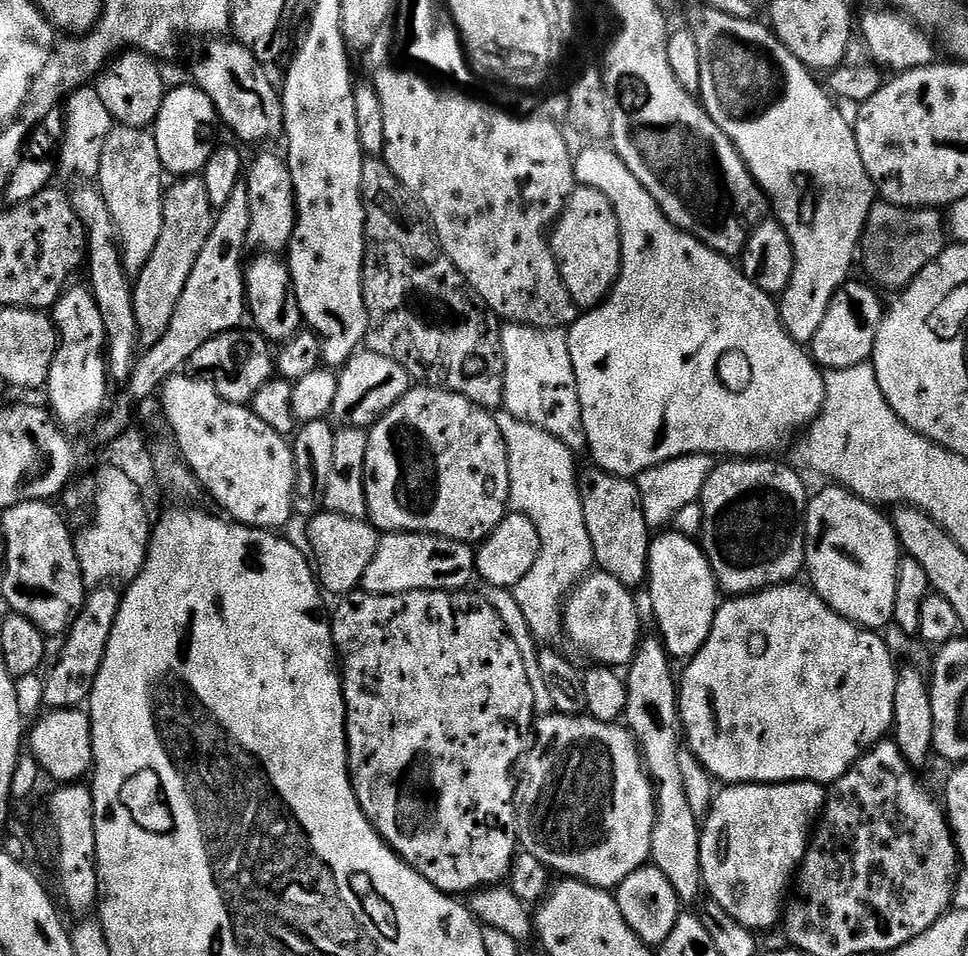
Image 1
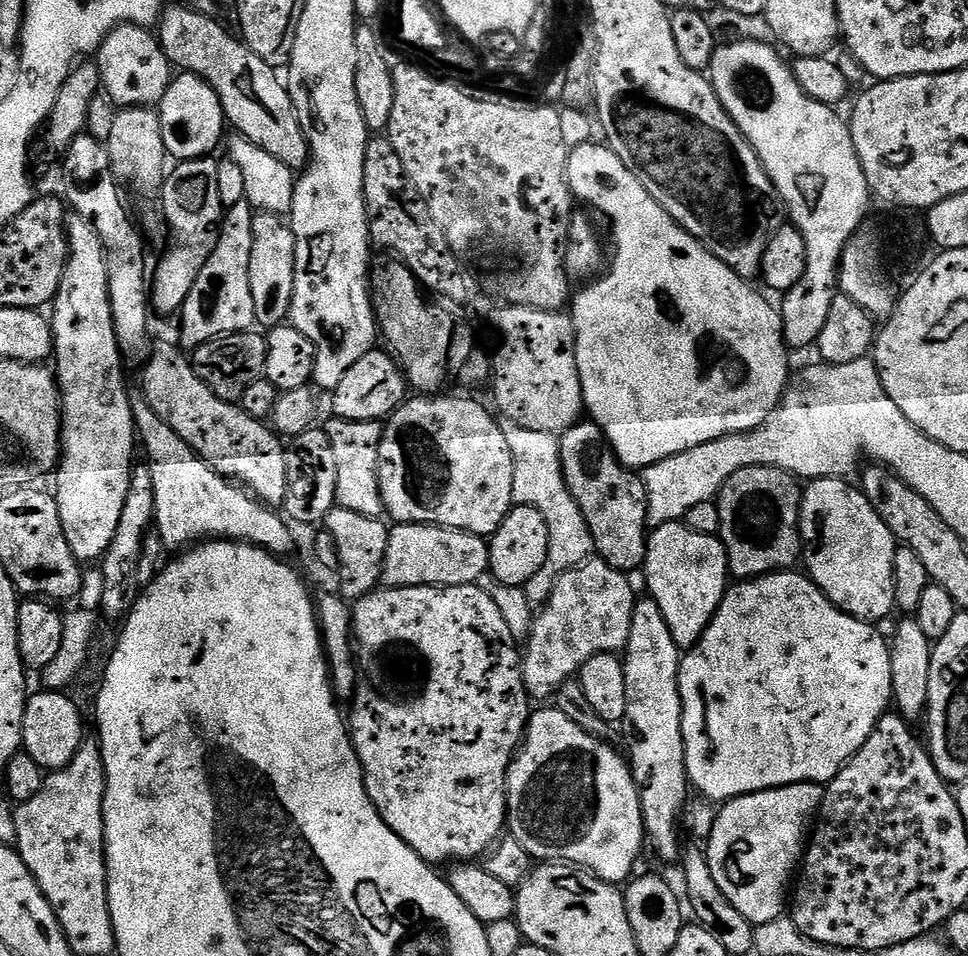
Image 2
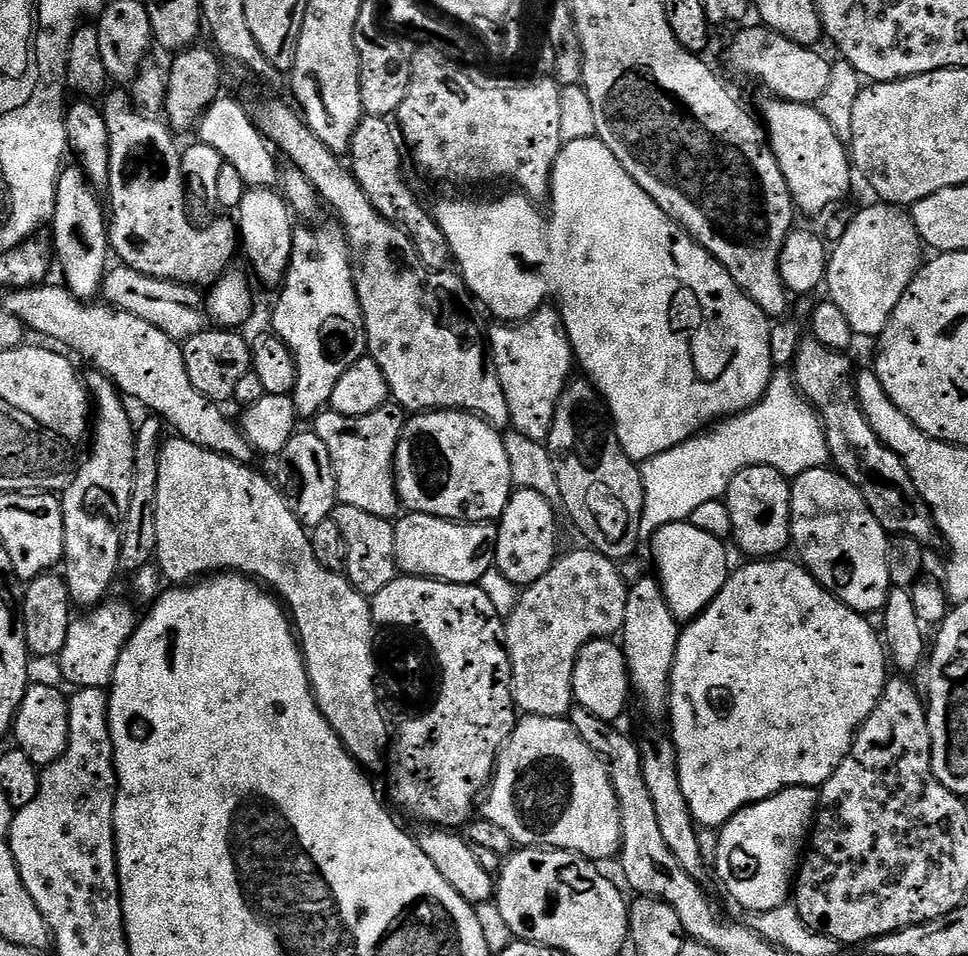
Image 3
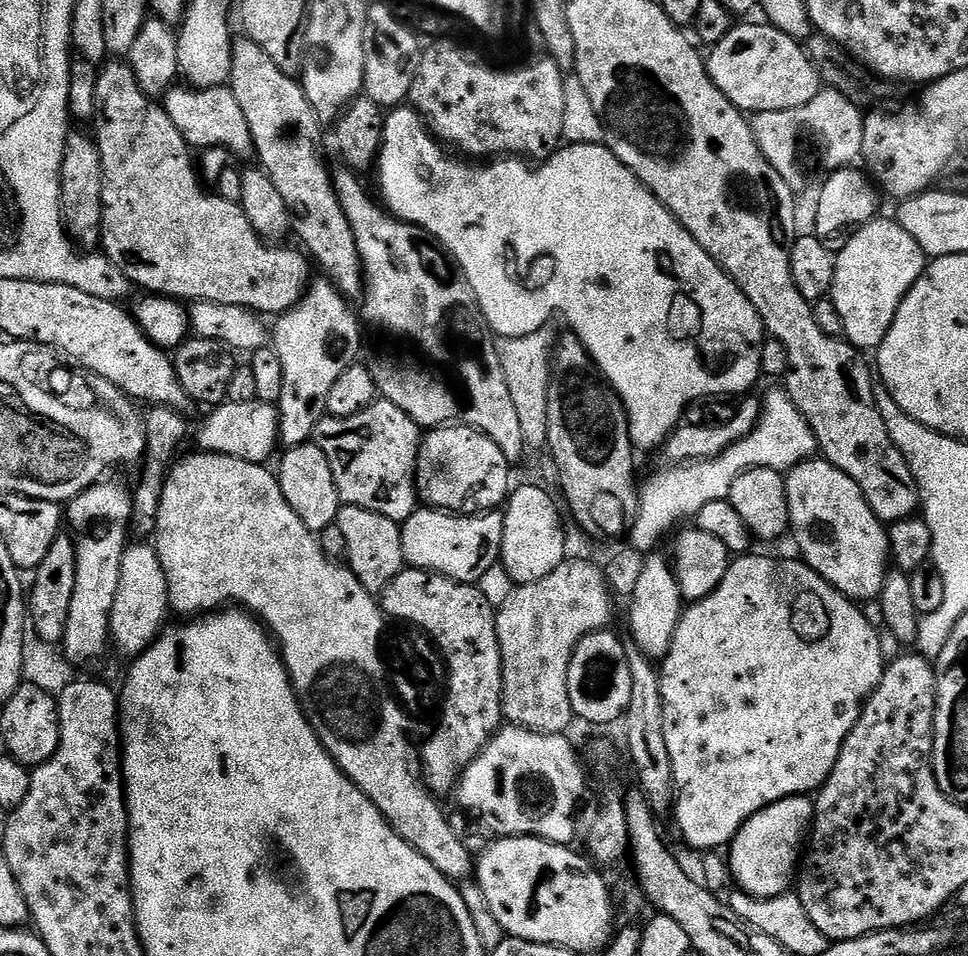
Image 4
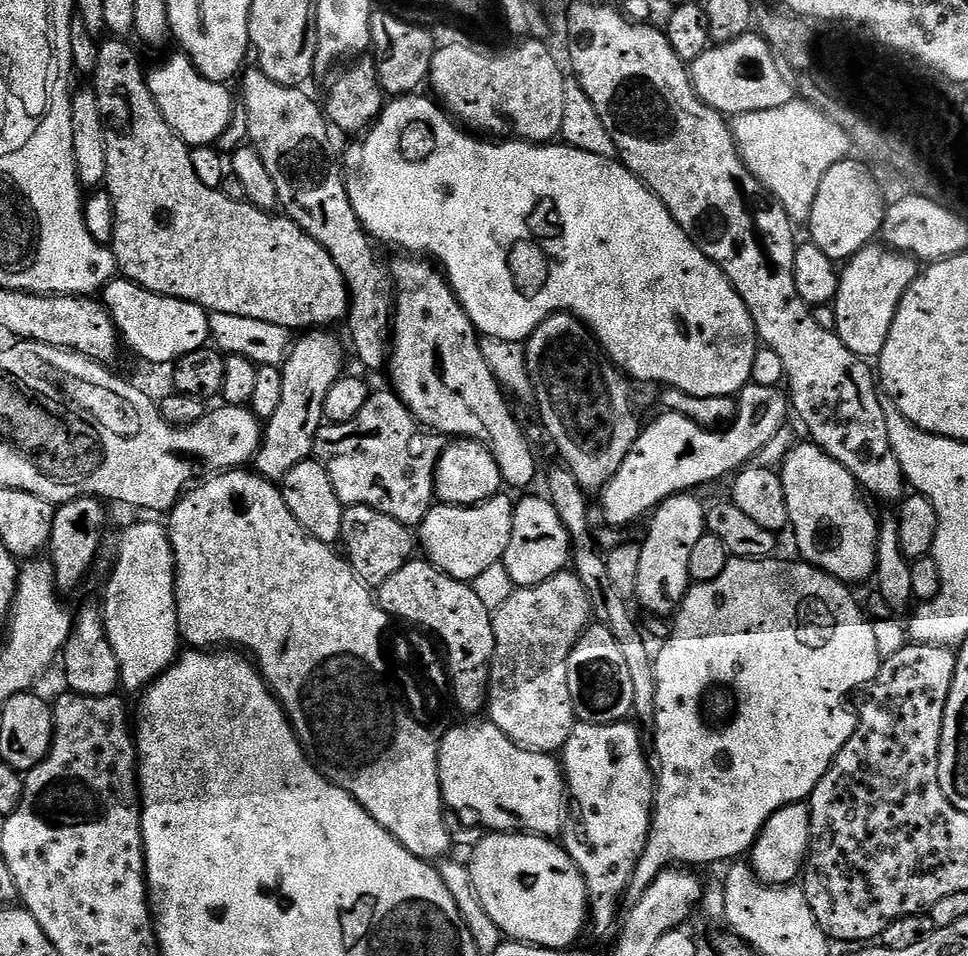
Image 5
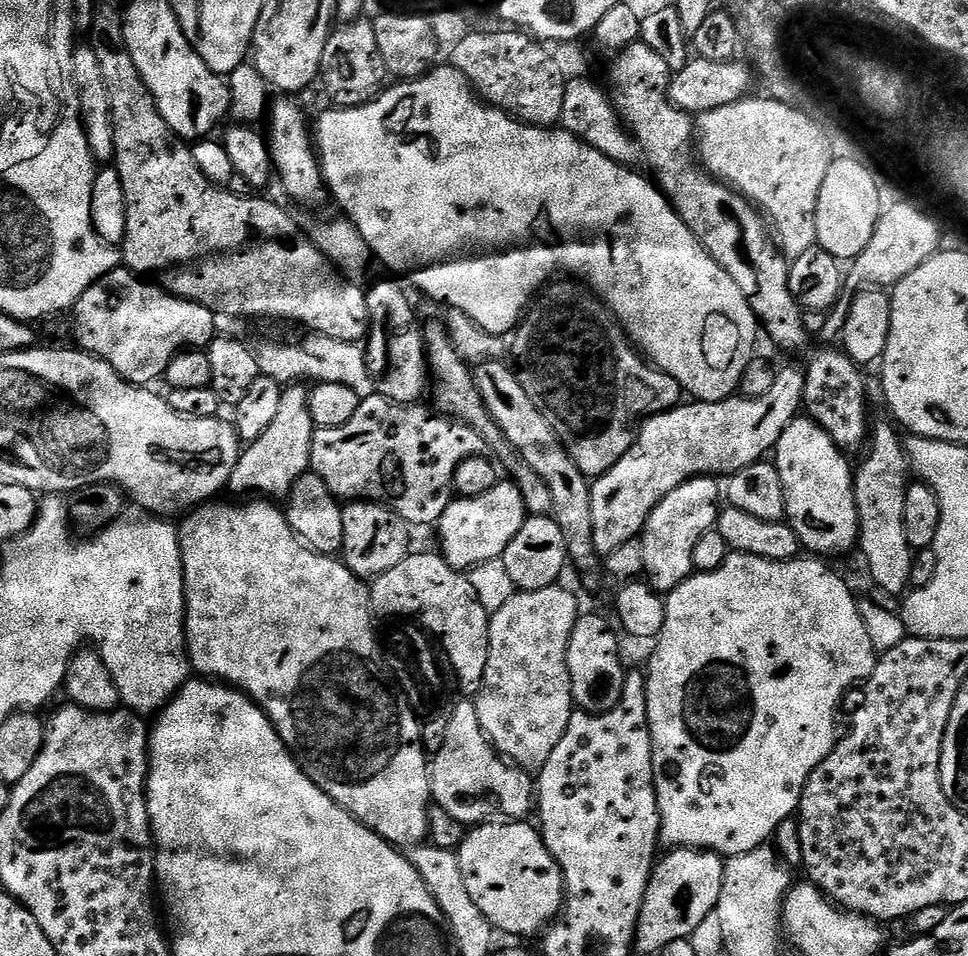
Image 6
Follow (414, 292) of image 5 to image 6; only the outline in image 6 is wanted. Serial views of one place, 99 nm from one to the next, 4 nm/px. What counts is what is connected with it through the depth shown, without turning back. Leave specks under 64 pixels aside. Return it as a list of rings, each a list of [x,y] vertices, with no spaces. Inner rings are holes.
[[[443,323],[427,325],[424,328],[424,346],[428,355],[429,371],[434,379],[434,392],[436,388],[436,404],[441,408],[437,409],[449,417],[464,421],[471,428],[477,428],[484,435],[484,440],[487,441],[489,449],[493,453],[496,451],[497,457],[495,456],[495,459],[501,465],[504,463],[508,467],[509,473],[507,472],[507,475],[512,483],[518,486],[529,516],[549,515],[552,510],[550,486],[546,486],[546,482],[542,482],[541,476],[535,470],[530,470],[530,466],[526,466],[526,462],[516,455],[500,427],[492,420],[492,415],[488,412],[484,398],[476,385],[473,369],[456,350],[454,342],[448,336],[447,327]]]

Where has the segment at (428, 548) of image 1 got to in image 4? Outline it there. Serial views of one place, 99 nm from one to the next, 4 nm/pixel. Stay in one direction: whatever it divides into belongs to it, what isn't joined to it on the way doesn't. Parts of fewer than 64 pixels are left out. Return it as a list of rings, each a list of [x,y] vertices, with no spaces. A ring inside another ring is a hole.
[[[420,506],[400,525],[402,554],[408,568],[435,572],[447,580],[475,585],[499,561],[504,518],[499,511],[483,514],[453,514],[431,506]]]

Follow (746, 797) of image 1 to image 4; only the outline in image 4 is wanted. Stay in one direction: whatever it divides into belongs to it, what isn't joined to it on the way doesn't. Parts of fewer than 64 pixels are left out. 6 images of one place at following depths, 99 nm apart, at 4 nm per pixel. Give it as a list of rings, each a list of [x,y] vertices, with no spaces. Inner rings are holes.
[[[807,795],[787,796],[766,806],[741,826],[732,839],[732,853],[726,856],[731,879],[740,883],[737,884],[739,891],[759,900],[768,900],[783,896],[793,887],[802,860],[802,845],[812,827],[813,815],[814,804]]]

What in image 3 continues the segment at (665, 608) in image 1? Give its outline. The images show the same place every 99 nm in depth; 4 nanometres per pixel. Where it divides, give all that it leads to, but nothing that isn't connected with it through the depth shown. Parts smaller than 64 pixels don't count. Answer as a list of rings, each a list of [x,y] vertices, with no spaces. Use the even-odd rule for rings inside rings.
[[[680,521],[678,523],[668,523],[659,528],[655,535],[651,537],[652,552],[657,566],[660,568],[660,581],[664,588],[664,596],[670,606],[671,613],[676,620],[682,624],[691,623],[708,608],[722,586],[727,582],[732,570],[728,562],[728,552],[725,541],[714,538],[712,534],[703,533],[702,530],[691,524],[691,521]]]

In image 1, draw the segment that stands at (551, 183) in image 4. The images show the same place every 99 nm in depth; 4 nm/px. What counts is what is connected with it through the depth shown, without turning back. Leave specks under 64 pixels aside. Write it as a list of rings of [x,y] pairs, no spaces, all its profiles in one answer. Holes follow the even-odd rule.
[[[585,147],[584,153],[575,157],[574,167],[576,179],[581,185],[601,191],[612,203],[621,230],[620,275],[611,292],[595,308],[589,308],[583,314],[577,315],[572,327],[567,329],[570,358],[574,362],[578,398],[582,406],[582,426],[586,426],[587,451],[592,452],[593,458],[596,459],[593,460],[595,467],[615,476],[635,478],[640,473],[679,456],[707,454],[713,458],[760,458],[765,454],[772,454],[775,448],[782,447],[791,438],[792,432],[798,431],[799,428],[807,429],[824,409],[824,372],[784,329],[777,301],[767,292],[758,290],[758,286],[754,286],[754,282],[750,282],[750,278],[746,278],[737,265],[736,268],[732,265],[735,263],[729,257],[719,256],[708,248],[704,241],[697,240],[689,232],[675,228],[664,217],[664,211],[660,209],[655,198],[645,190],[642,182],[638,182],[638,178],[634,178],[634,174],[630,174],[630,170],[626,170],[622,158],[618,158],[618,154],[611,147]]]

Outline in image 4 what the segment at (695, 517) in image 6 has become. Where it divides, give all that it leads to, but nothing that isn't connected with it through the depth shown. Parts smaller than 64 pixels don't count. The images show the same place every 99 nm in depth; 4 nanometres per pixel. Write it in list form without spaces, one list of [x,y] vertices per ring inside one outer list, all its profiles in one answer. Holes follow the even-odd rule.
[[[663,551],[647,553],[642,566],[642,574],[635,583],[632,595],[627,597],[628,628],[632,631],[631,643],[653,662],[663,661],[668,655],[674,634],[680,625],[680,618],[686,611],[686,601],[679,588],[679,580],[671,559],[663,556]]]

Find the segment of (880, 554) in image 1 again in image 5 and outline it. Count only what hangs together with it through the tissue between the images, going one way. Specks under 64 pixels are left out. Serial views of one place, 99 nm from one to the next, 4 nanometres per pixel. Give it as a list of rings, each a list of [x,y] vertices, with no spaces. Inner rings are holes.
[[[811,442],[797,443],[784,460],[779,473],[786,490],[790,532],[796,535],[796,548],[804,555],[801,557],[849,586],[857,586],[863,580],[871,581],[876,571],[878,519],[868,509],[869,501],[862,495],[862,489],[854,477],[838,462],[834,462],[834,458],[827,456],[817,444]]]

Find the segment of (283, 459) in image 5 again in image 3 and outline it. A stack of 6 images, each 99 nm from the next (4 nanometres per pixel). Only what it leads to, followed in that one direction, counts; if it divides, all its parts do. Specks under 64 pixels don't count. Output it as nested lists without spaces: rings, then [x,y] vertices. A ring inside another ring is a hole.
[[[339,223],[294,231],[292,266],[279,289],[280,301],[272,312],[271,331],[294,354],[296,385],[292,401],[297,417],[315,418],[329,407],[338,378],[365,354],[368,339],[356,293],[354,257]]]

